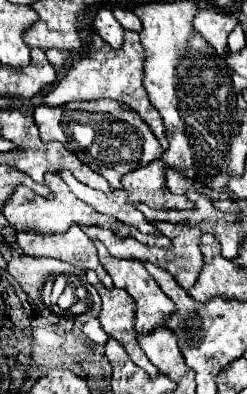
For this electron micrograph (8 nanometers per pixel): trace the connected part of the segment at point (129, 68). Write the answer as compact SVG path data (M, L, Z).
M125 31L123 47L113 49L109 47L97 33L89 37L89 47L85 53L73 57L73 65L67 71L67 75L45 95L43 103L49 107L61 107L71 101L97 101L97 99L115 99L119 103L129 105L135 109L141 119L151 127L155 137L165 143L165 131L163 121L159 117L159 111L147 101L147 91L143 89L143 47L139 41L139 33Z

